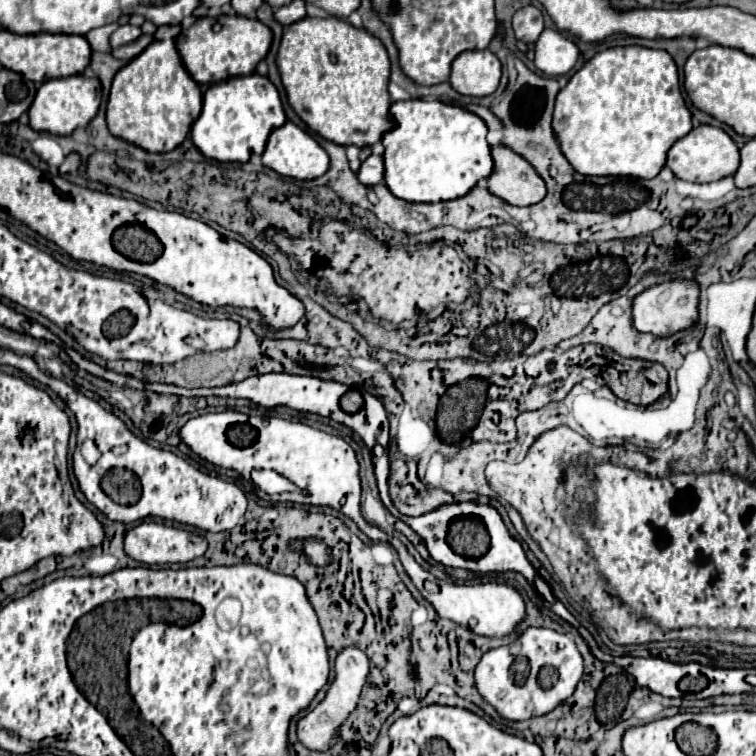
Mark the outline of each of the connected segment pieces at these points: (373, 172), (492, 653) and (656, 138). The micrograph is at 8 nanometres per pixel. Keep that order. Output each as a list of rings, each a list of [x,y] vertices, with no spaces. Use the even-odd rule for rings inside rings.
[[[370,154],[360,170],[358,170],[358,180],[364,184],[364,186],[376,186],[384,176],[384,162],[382,162],[382,156],[376,156],[376,154]]]
[[[526,628],[512,644],[488,650],[476,666],[478,692],[508,720],[526,720],[546,714],[564,702],[582,678],[582,656],[566,634],[550,628]],[[542,666],[554,666],[558,670],[558,682],[552,688],[538,686],[538,670]]]
[[[618,46],[598,52],[590,58],[558,92],[554,118],[554,134],[560,150],[576,172],[584,176],[634,176],[654,178],[666,164],[668,148],[692,130],[690,110],[680,92],[678,68],[666,50],[644,46]]]

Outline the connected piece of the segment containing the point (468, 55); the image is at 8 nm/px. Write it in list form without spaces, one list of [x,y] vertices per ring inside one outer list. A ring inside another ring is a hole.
[[[468,50],[452,62],[450,84],[466,96],[494,94],[502,76],[498,58],[490,50]]]

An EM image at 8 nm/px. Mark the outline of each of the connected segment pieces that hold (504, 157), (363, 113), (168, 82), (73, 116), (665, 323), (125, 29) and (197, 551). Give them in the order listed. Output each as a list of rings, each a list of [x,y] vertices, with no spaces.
[[[492,146],[494,170],[486,188],[512,206],[530,206],[546,196],[546,184],[536,170],[508,146]]]
[[[306,16],[290,24],[282,34],[276,64],[290,106],[302,118],[302,122],[322,138],[340,146],[348,146],[348,144],[370,146],[378,142],[386,130],[392,128],[392,120],[388,118],[390,60],[382,42],[376,36],[372,36],[368,30],[354,28],[346,20],[338,20],[334,16],[328,18]]]
[[[154,40],[114,76],[106,106],[106,120],[116,138],[122,138],[148,152],[170,152],[182,144],[200,112],[200,86],[182,66],[174,42]]]
[[[82,74],[78,76],[68,76],[68,78],[56,78],[44,82],[36,96],[34,102],[28,110],[30,116],[30,126],[36,132],[50,132],[54,136],[68,136],[74,132],[78,126],[86,126],[98,112],[102,100],[102,86],[98,78],[86,78]]]
[[[674,280],[666,284],[656,284],[636,296],[632,306],[634,328],[640,332],[652,332],[658,336],[670,336],[696,322],[698,318],[696,306],[698,306],[698,286],[694,280]]]
[[[124,24],[124,26],[120,26],[116,32],[112,32],[112,36],[110,36],[110,48],[114,50],[114,48],[118,48],[118,46],[122,46],[122,44],[128,44],[128,42],[136,40],[140,34],[142,34],[142,32],[140,32],[138,26]]]
[[[142,522],[126,534],[124,548],[126,548],[126,554],[132,556],[134,560],[144,562],[148,566],[160,566],[160,564],[168,564],[168,562],[190,562],[198,556],[204,556],[204,552],[208,550],[208,542],[204,536],[194,534],[194,532],[186,532],[180,528],[156,524],[156,522]]]

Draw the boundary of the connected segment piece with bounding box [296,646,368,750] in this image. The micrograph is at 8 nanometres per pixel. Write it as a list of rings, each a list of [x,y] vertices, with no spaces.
[[[346,646],[338,652],[334,670],[336,670],[336,676],[334,676],[334,682],[330,684],[324,700],[314,710],[310,710],[306,716],[298,718],[298,722],[296,722],[298,740],[310,750],[328,750],[334,736],[336,736],[336,728],[356,708],[360,690],[362,690],[366,676],[368,676],[368,656],[362,650],[358,650],[356,646]]]

